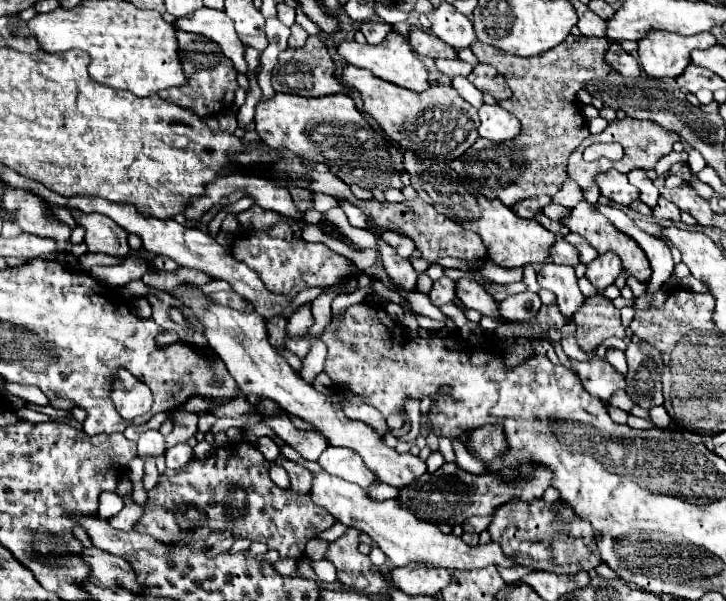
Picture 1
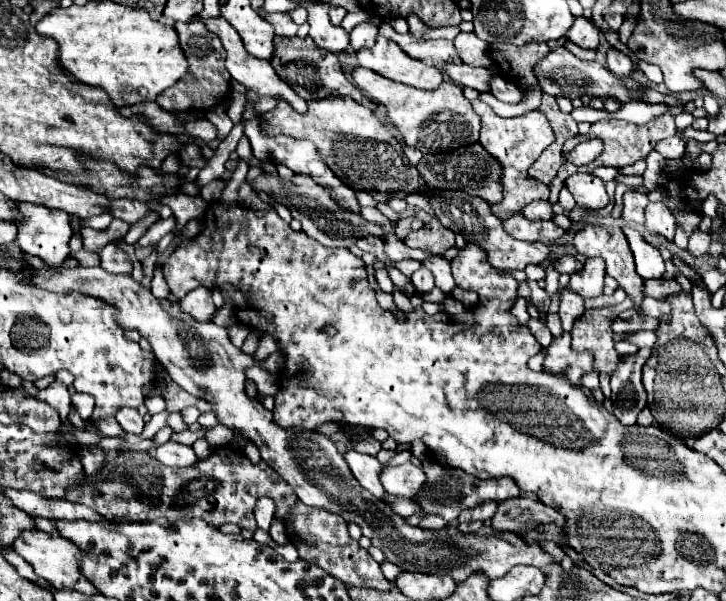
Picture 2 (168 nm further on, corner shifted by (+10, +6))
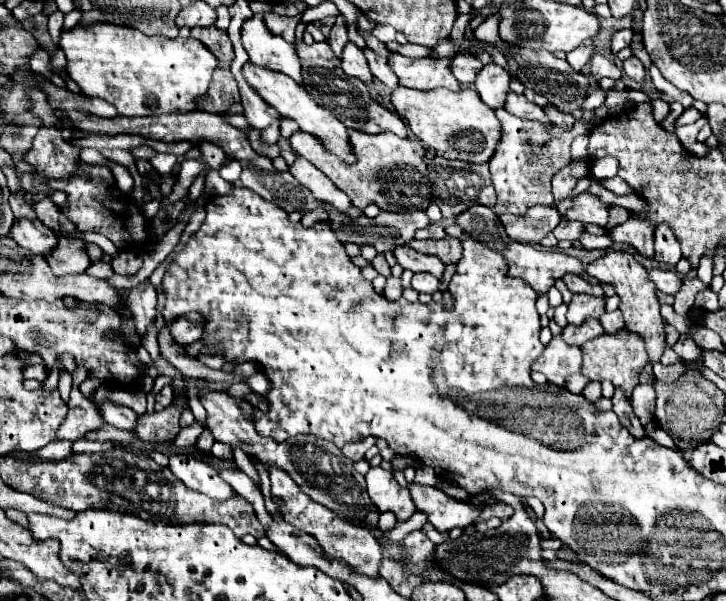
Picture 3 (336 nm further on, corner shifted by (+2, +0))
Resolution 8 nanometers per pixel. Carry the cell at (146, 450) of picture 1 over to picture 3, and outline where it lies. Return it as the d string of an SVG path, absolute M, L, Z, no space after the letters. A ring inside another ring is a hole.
M101 403L97 405L97 409L101 411L101 415L105 417L105 421L117 429L133 429L133 425L137 425L137 413L129 407L121 407L115 403Z

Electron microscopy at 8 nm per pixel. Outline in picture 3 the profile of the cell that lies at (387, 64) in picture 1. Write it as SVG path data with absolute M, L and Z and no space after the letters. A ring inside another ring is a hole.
M391 51L389 67L399 77L399 85L419 91L431 91L439 87L447 87L451 91L459 91L461 83L449 71L449 59L445 57L425 57L425 59L409 59L397 51Z

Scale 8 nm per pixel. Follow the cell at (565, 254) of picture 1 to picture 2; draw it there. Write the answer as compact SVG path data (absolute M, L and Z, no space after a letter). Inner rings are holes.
M565 255L565 257L561 257L561 259L555 261L555 269L557 269L559 273L573 275L573 273L577 273L577 271L583 269L583 263L581 263L577 257L573 257L573 255Z

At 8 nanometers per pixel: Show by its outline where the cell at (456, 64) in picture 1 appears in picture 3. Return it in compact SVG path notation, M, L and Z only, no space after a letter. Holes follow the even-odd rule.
M513 91L507 93L505 109L507 109L511 115L517 115L517 117L521 117L521 119L537 119L537 121L543 121L543 123L547 123L547 125L551 123L539 105L527 101L525 95L515 95Z

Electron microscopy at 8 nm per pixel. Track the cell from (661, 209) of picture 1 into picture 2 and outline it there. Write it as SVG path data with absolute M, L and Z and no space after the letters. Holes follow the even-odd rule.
M649 203L645 209L645 227L649 233L653 235L661 235L667 241L673 241L675 235L675 219L671 215L671 211L667 207L663 207L665 203Z

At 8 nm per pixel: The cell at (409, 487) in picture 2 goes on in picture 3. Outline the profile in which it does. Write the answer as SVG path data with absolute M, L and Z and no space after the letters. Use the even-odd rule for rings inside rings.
M409 483L409 493L413 497L417 511L425 513L427 521L437 531L463 529L463 527L475 523L475 519L481 513L473 505L457 501L437 487L425 487L419 483Z

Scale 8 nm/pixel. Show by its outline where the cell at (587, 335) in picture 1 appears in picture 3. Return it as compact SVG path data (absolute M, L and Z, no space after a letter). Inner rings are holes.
M621 329L617 333L603 333L591 341L587 341L583 347L583 375L591 381L605 381L609 379L615 387L623 389L627 397L631 397L631 391L639 383L641 369L649 363L649 357L645 357L645 343L637 337L633 339L629 329Z

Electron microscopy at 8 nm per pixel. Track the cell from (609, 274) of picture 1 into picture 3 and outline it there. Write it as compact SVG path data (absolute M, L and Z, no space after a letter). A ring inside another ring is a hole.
M575 293L571 303L569 303L569 311L567 311L567 321L569 323L583 323L583 319L587 317L595 317L599 319L605 313L605 297L593 297L587 293Z

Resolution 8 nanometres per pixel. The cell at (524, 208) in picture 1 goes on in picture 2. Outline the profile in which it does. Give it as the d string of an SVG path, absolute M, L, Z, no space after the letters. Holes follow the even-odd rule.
M537 201L537 203L529 203L525 209L523 209L523 215L533 219L533 221L551 221L555 217L553 209L551 209L551 203L549 201Z

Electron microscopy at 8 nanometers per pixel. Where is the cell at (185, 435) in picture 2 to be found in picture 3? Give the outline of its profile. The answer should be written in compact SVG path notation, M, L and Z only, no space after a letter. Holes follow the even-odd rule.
M79 389L71 391L71 399L69 399L67 407L69 407L69 413L67 413L65 423L59 427L61 433L57 435L57 439L77 441L77 439L83 439L87 433L105 425L105 421L101 421L101 415L97 413L95 405L89 401L89 397L81 395Z

